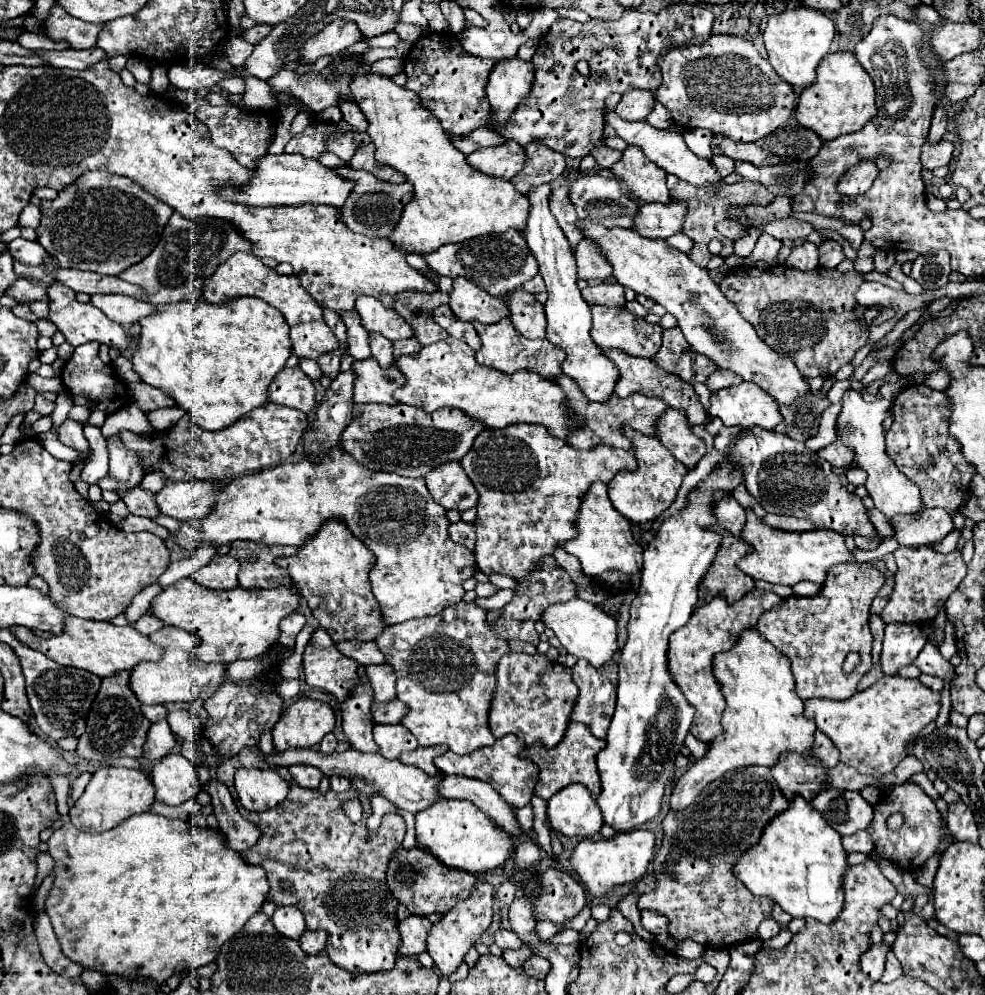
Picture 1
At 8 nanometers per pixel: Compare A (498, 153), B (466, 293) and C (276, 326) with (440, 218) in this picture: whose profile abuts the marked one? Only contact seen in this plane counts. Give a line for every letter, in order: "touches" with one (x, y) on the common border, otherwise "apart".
A: touches (483, 172)
B: apart
C: apart

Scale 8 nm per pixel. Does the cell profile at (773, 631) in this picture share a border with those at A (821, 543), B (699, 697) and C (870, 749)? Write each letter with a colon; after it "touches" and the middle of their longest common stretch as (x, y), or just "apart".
A: touches (832, 566)
B: touches (766, 610)
C: touches (830, 698)

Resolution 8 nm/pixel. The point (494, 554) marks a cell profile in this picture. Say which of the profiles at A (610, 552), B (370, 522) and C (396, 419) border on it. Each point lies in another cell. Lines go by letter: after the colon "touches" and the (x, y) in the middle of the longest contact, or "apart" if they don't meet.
A: touches (577, 511)
B: touches (475, 559)
C: touches (472, 444)

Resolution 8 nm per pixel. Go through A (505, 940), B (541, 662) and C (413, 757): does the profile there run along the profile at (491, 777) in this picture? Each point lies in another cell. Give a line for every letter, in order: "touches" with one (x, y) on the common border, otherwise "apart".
A: apart
B: touches (516, 736)
C: touches (435, 764)

